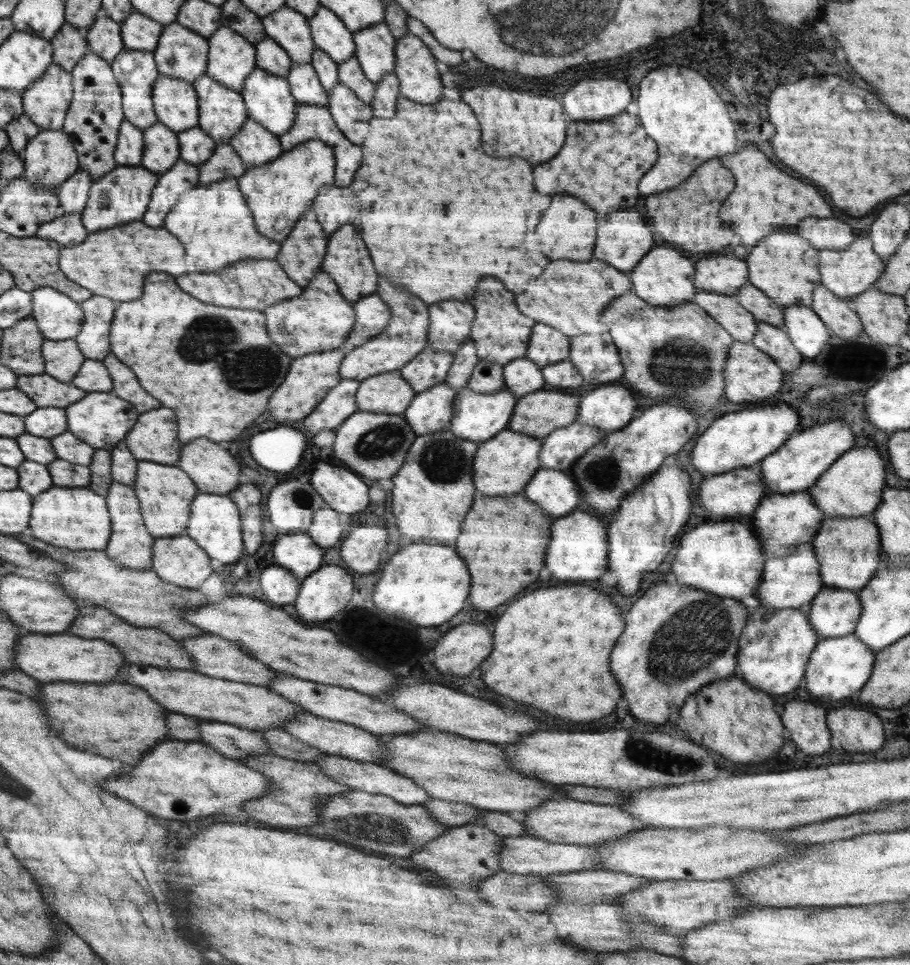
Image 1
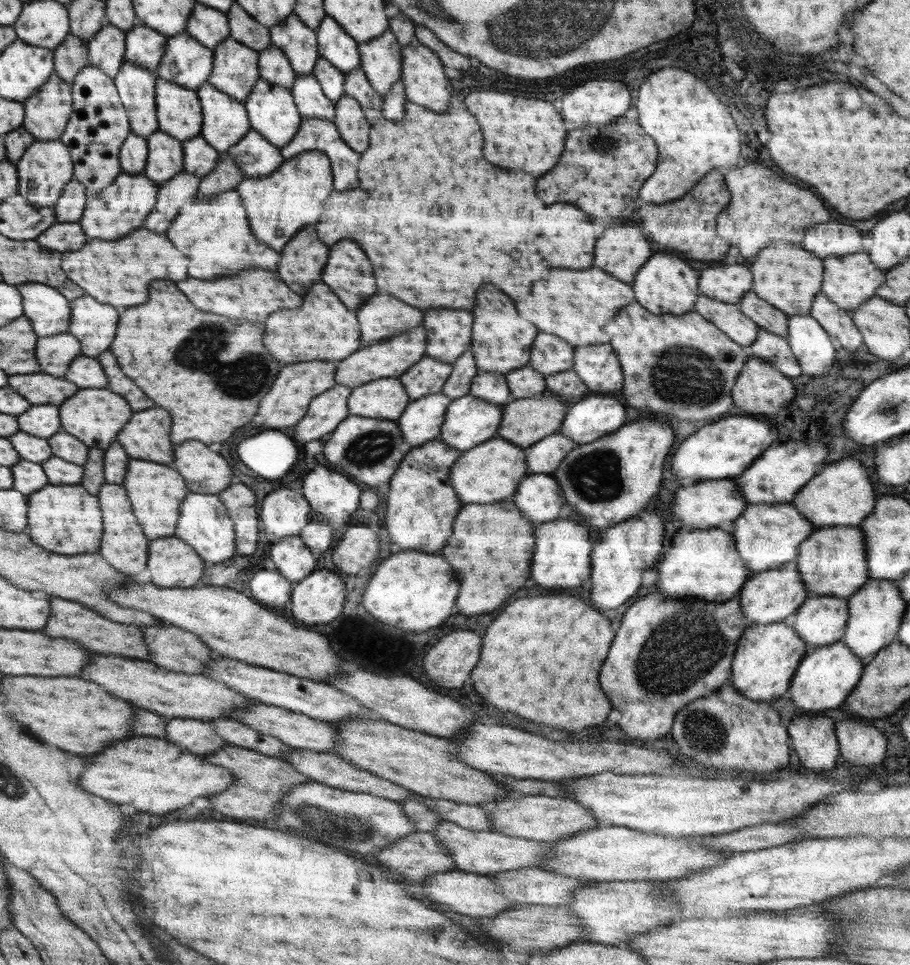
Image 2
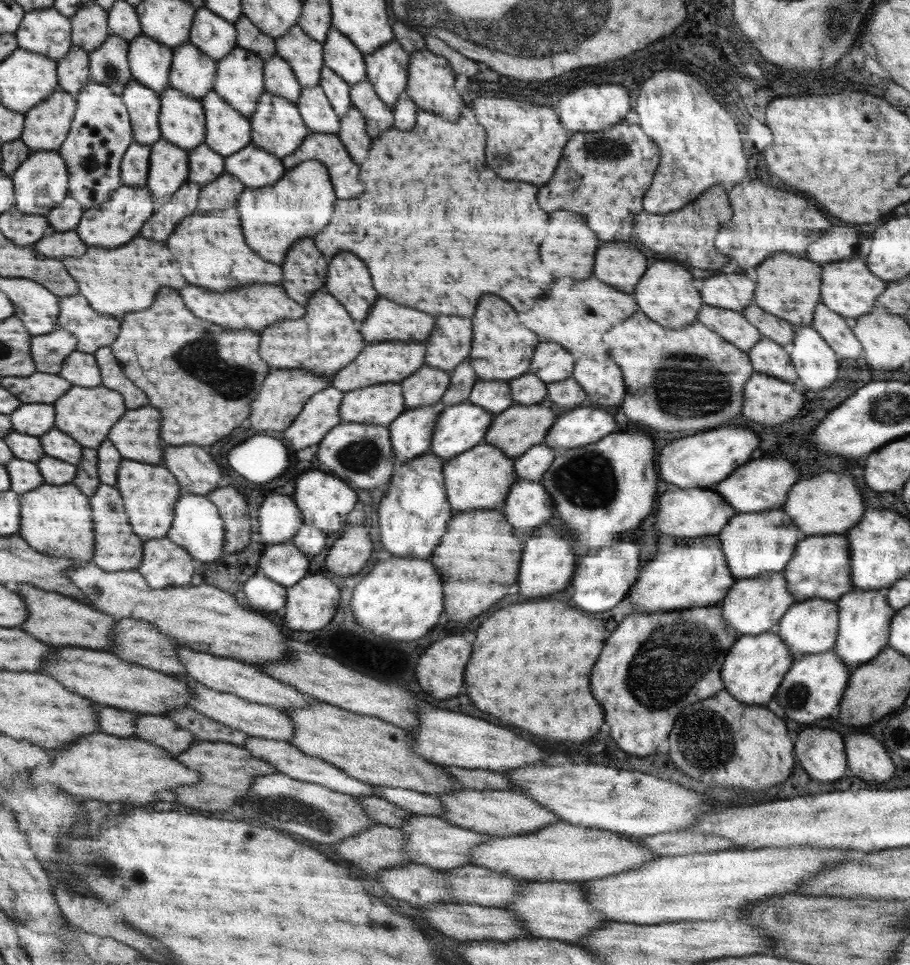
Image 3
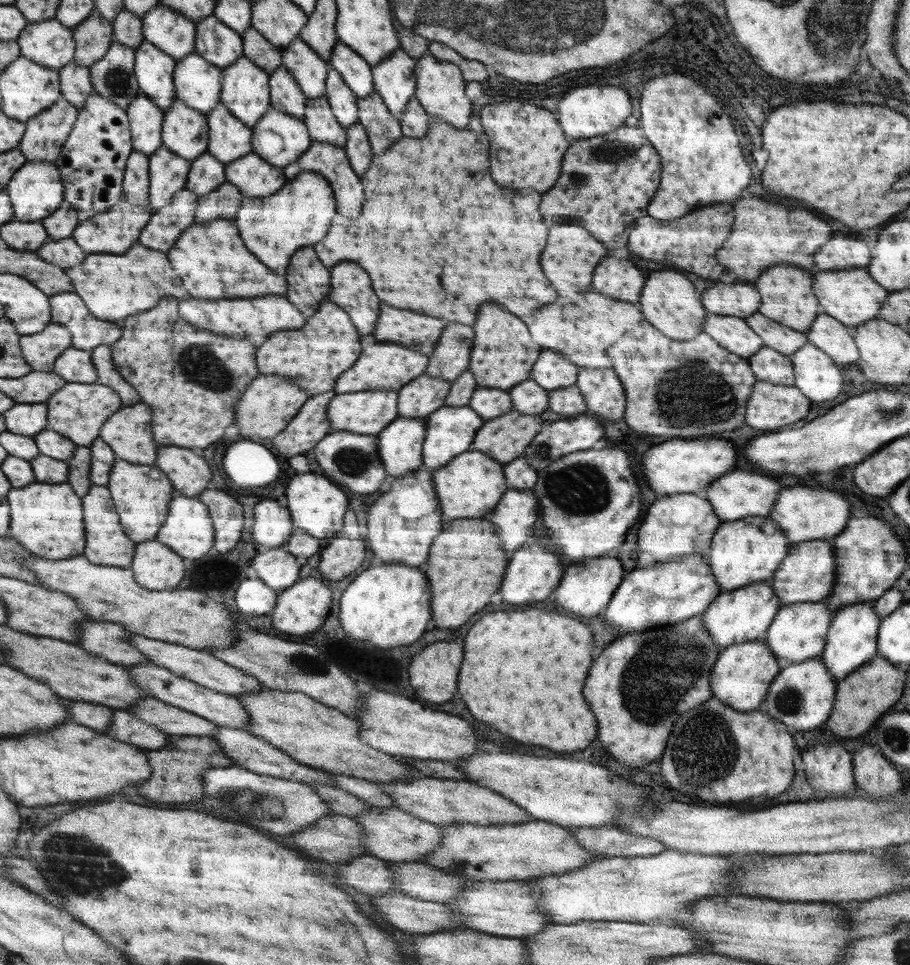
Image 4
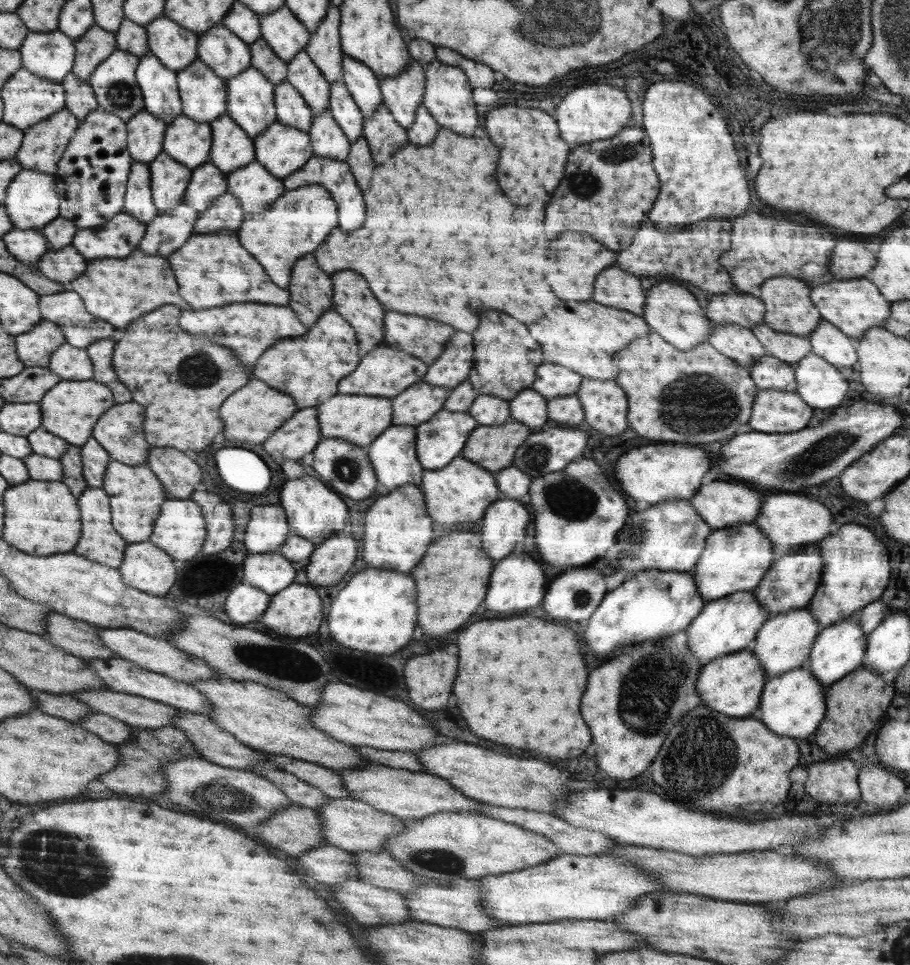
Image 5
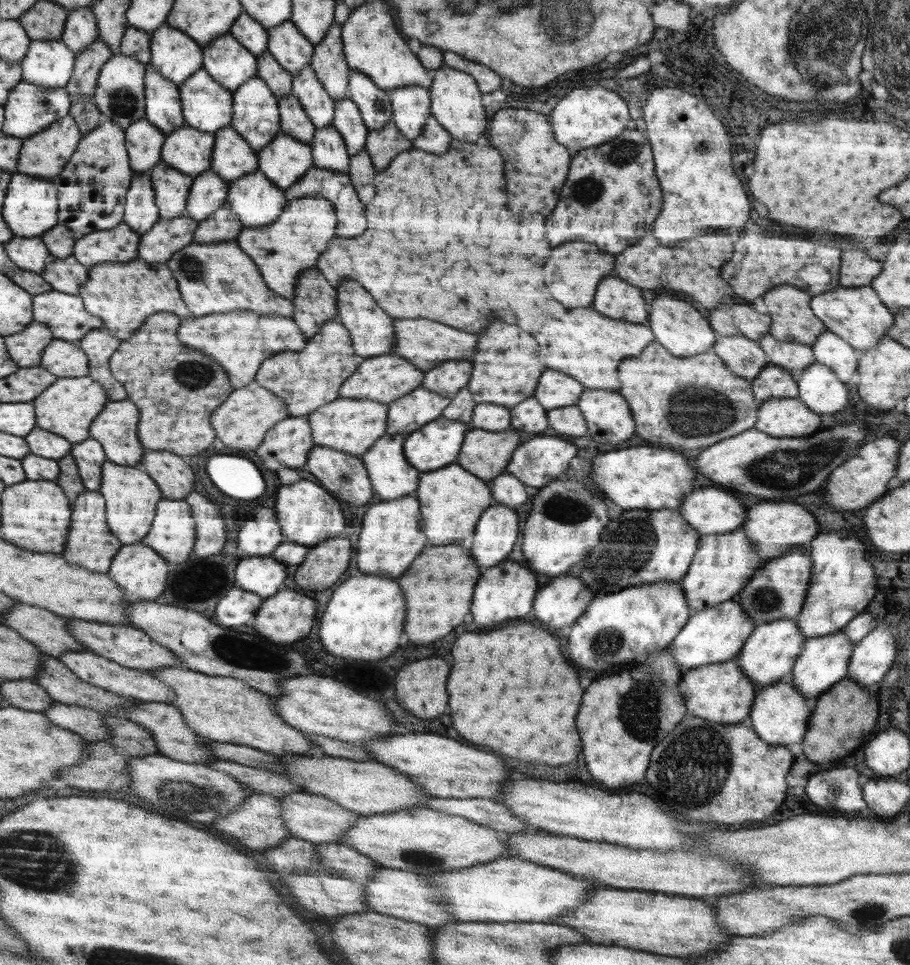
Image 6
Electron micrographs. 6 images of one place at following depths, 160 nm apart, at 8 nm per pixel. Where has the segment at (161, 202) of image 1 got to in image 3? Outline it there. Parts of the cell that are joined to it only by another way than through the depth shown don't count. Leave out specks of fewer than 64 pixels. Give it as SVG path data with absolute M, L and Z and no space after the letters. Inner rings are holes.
M188 181L173 195L170 195L170 200L162 206L156 207L155 211L148 217L148 220L142 226L142 236L146 236L148 240L166 240L176 224L194 214L197 210L197 202L201 186L195 182Z

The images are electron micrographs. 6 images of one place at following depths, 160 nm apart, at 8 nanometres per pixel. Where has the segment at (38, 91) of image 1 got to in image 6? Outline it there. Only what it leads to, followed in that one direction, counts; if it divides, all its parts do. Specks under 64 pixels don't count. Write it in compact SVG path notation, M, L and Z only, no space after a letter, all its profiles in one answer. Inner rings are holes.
M70 114L58 120L44 131L37 132L24 140L21 148L20 162L18 162L18 172L39 179L52 181L62 172L63 166L74 154L78 143L81 142L83 134L77 121Z

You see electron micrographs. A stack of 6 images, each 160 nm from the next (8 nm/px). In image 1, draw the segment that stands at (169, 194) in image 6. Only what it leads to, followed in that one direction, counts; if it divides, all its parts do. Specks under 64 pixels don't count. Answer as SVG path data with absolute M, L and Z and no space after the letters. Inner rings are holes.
M153 124L144 130L145 152L141 167L156 174L164 174L180 160L180 137L165 124Z

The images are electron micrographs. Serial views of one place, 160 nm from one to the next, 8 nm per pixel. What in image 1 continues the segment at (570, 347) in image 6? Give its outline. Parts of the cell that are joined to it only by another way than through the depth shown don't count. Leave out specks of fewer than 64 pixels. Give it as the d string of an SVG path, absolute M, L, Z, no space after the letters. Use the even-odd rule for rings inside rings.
M554 260L550 262L540 276L532 282L544 282L540 290L524 290L516 294L518 310L536 322L544 322L552 328L557 328L566 336L573 337L580 333L598 334L607 332L606 324L600 322L600 314L606 310L608 302L630 292L632 282L628 272L620 272L602 260L588 262L570 262L570 260Z

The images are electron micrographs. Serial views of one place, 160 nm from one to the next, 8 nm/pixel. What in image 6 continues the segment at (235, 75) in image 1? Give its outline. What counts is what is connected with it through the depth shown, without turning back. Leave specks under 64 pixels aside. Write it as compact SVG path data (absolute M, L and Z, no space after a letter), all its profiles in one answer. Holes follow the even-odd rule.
M258 76L250 77L233 92L233 120L230 126L245 137L252 148L259 151L281 134L280 102L265 80Z

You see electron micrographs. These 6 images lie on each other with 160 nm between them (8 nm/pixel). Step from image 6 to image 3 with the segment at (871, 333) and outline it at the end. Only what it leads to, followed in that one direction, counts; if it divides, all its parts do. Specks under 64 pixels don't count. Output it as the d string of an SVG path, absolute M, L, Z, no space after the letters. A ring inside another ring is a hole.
M858 257L826 263L821 265L821 269L821 302L844 318L855 319L870 312L888 283L870 272L867 261Z

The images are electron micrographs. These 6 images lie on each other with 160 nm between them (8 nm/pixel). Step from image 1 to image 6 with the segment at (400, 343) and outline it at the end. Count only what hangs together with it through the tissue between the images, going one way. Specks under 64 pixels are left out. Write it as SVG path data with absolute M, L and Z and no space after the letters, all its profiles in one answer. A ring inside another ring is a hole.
M394 354L374 356L374 358L366 358L366 364L362 364L362 368L358 368L358 372L354 372L354 376L346 380L346 384L342 384L342 398L362 398L362 400L370 398L370 400L390 404L392 400L421 386L424 382L422 378L424 378L424 372L400 356L394 356Z

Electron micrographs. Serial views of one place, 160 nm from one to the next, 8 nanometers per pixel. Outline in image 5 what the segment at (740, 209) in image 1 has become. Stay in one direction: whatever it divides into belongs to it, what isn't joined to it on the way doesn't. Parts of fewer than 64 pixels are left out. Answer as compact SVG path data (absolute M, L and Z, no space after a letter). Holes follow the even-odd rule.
M746 212L734 220L732 246L720 256L720 264L726 268L726 272L732 276L732 282L740 290L750 292L750 288L760 286L765 280L778 275L790 274L798 280L804 280L802 266L808 262L826 264L834 246L834 238L822 228L812 228L774 216Z

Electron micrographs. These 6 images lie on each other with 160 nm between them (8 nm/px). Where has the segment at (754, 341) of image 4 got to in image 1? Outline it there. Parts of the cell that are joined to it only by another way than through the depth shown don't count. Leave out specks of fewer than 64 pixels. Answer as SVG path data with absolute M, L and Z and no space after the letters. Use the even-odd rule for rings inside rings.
M698 291L693 301L702 307L718 324L721 324L735 340L750 343L757 331L757 318L748 312L735 295L723 295L712 291Z

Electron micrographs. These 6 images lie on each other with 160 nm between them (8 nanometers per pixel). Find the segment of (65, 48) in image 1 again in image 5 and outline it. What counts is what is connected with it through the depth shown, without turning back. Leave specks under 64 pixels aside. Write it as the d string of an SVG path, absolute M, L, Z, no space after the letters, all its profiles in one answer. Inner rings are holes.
M70 71L60 82L65 89L66 109L81 122L88 113L98 109L93 88L88 82L80 80L73 71Z

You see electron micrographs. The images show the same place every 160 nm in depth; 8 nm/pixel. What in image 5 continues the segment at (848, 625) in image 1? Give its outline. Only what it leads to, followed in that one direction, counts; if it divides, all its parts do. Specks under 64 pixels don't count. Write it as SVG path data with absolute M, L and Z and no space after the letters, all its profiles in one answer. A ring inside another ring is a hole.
M808 608L792 609L770 617L758 631L749 649L759 658L767 678L770 678L804 666L819 631L817 620Z

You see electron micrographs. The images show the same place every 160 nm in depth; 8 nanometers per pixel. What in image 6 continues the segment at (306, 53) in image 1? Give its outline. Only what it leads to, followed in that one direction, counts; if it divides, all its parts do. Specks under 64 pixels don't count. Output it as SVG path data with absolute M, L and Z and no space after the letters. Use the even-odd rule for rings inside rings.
M311 66L304 67L292 77L292 94L303 104L316 129L330 126L333 123L335 102L317 79L315 70Z

